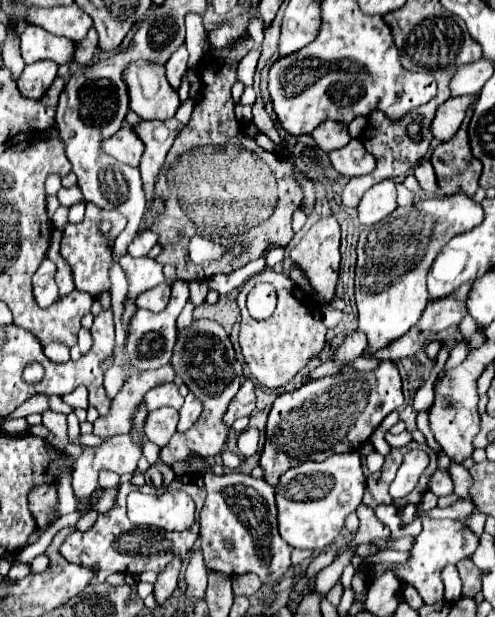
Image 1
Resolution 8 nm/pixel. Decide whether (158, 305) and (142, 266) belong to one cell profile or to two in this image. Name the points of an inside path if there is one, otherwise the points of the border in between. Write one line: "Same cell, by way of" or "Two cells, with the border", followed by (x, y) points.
Two cells, with the border (136, 304), (137, 297), (141, 296), (145, 291), (148, 291), (149, 289), (152, 289), (153, 287), (160, 285), (161, 283), (168, 283), (171, 285)

